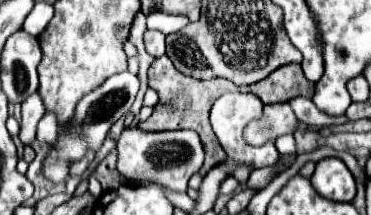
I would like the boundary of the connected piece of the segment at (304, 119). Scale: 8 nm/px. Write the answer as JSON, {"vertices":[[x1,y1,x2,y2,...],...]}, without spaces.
{"vertices":[[295,97,289,101,289,105,293,107,297,119,305,125,311,125,311,127,331,127,331,125,345,123,345,117,331,117,331,115,321,113,315,107,315,103,307,97]]}

